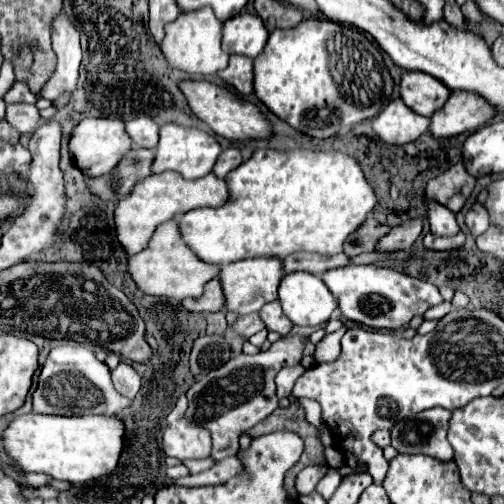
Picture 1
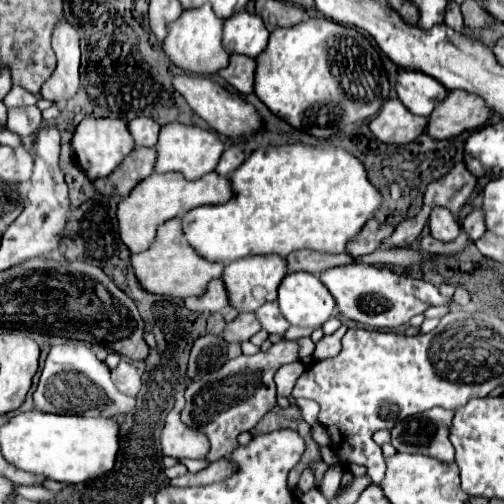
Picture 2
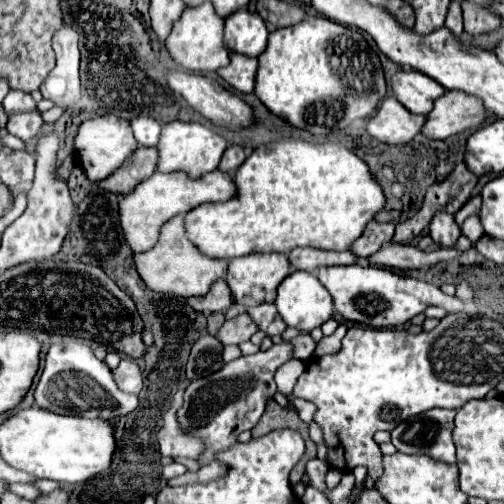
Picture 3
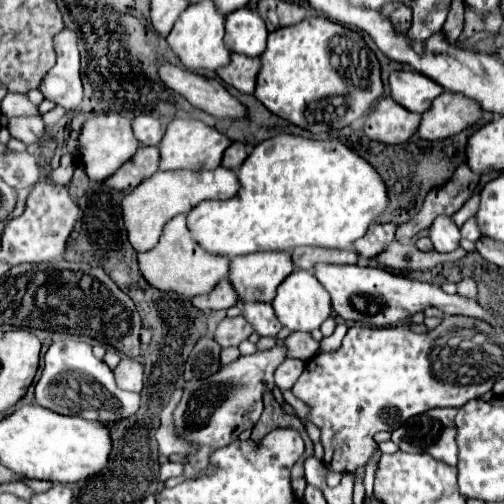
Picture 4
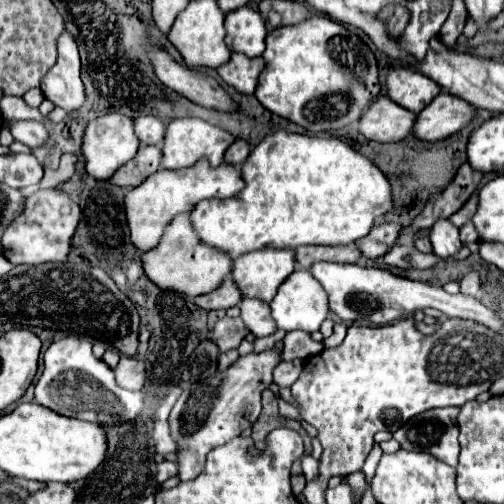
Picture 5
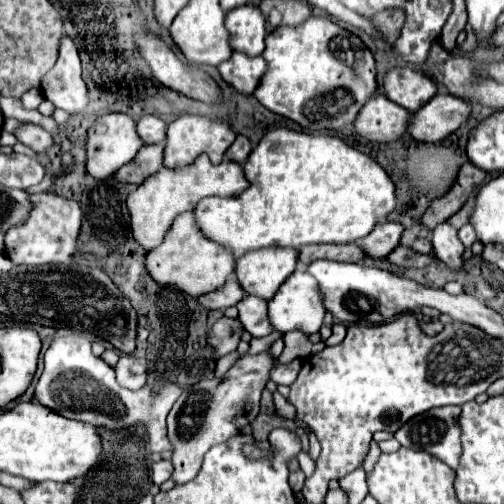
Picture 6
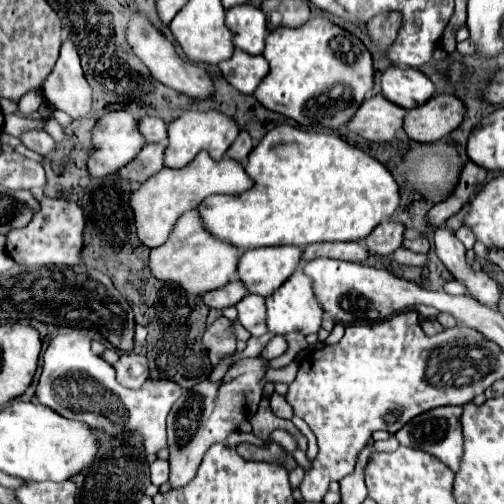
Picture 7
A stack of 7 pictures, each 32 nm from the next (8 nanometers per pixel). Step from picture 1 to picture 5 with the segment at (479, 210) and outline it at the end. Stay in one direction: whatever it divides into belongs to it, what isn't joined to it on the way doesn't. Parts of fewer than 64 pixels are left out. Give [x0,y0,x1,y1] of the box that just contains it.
[460,220,478,242]

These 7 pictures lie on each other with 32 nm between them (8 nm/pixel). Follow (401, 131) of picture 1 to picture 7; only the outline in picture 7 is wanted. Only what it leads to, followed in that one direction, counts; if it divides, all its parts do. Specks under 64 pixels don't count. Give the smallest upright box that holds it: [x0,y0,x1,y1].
[348,94,406,142]

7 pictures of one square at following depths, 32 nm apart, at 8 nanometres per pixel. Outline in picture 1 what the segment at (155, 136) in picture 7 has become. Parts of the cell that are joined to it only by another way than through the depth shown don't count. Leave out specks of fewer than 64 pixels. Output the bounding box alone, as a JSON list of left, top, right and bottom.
[126,118,158,148]

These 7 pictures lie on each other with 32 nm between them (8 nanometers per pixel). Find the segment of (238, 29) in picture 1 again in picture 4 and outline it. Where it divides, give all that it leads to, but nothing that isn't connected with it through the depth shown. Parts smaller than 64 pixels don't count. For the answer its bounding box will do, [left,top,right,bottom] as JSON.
[224,8,266,56]

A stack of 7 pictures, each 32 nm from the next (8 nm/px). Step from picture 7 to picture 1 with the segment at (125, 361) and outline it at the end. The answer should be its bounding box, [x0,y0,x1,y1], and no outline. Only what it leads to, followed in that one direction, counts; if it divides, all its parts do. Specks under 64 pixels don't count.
[112,360,140,398]

